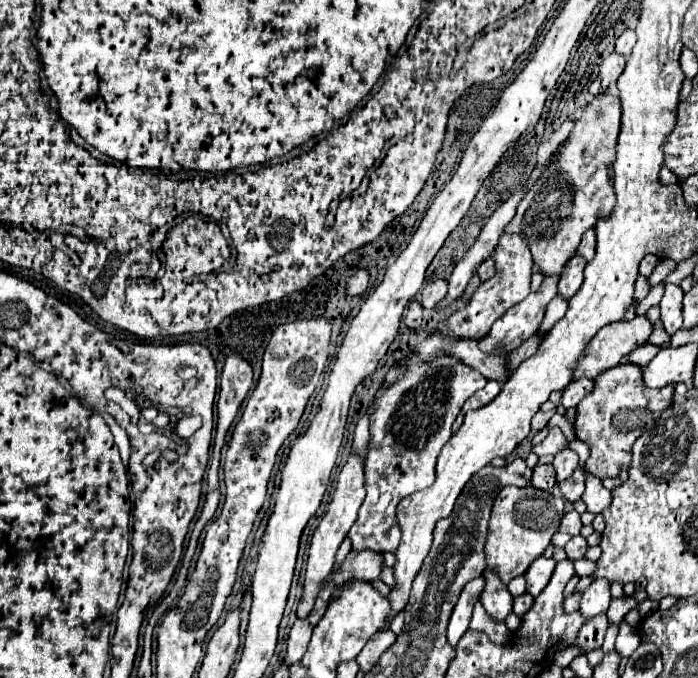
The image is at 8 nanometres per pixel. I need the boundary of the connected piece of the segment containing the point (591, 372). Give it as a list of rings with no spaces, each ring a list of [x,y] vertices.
[[[638,315],[632,321],[616,321],[596,333],[586,347],[586,355],[580,359],[574,379],[596,379],[602,371],[616,367],[630,351],[640,347],[652,335],[654,325],[646,315]]]

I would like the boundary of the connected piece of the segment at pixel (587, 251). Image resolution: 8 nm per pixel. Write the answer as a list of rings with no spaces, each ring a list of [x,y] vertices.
[[[588,229],[588,231],[584,233],[584,239],[582,239],[582,243],[578,245],[576,253],[582,255],[586,261],[592,259],[592,255],[596,253],[596,233],[594,233],[594,229]]]

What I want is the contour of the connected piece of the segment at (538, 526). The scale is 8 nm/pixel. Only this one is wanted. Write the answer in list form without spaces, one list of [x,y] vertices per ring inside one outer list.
[[[504,487],[492,505],[488,537],[484,545],[486,567],[492,569],[504,585],[508,585],[514,577],[524,575],[530,563],[544,553],[552,535],[560,527],[560,519],[564,515],[564,501],[548,491],[528,487]]]

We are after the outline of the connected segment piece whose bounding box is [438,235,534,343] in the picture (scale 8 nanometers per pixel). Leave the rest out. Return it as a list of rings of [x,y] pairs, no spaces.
[[[502,235],[498,247],[494,251],[494,261],[496,261],[494,277],[480,283],[478,289],[474,291],[472,299],[462,309],[452,311],[440,323],[438,335],[442,335],[444,339],[450,339],[452,343],[458,343],[462,339],[480,341],[490,333],[492,323],[496,319],[500,319],[506,309],[510,309],[512,305],[516,305],[516,303],[520,303],[522,299],[528,297],[530,279],[532,279],[532,267],[534,267],[534,259],[532,259],[532,253],[530,253],[528,245],[518,235]]]

